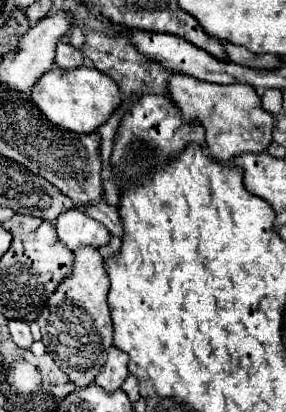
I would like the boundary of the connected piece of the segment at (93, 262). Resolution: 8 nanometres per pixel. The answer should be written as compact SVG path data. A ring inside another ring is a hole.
M83 245L75 253L71 273L59 283L37 317L37 325L47 347L47 355L63 369L63 373L77 385L87 387L103 367L107 349L113 343L113 323L107 307L109 279L103 267L103 257L97 249Z

